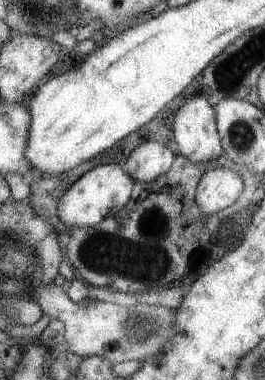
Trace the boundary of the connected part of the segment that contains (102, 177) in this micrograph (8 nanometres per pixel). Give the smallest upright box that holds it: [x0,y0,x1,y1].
[59,162,133,228]

